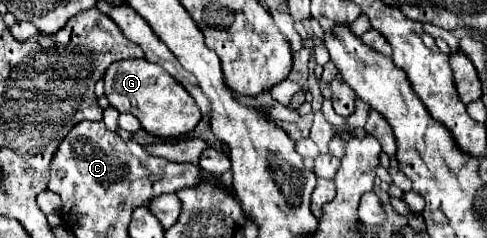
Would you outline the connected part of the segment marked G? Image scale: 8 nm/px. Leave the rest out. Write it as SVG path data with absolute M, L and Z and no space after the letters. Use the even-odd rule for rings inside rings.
M119 60L113 62L105 74L105 98L109 106L117 112L129 112L139 118L141 126L159 138L177 138L181 134L189 134L201 120L201 112L193 102L191 94L161 66L151 64L147 60Z

